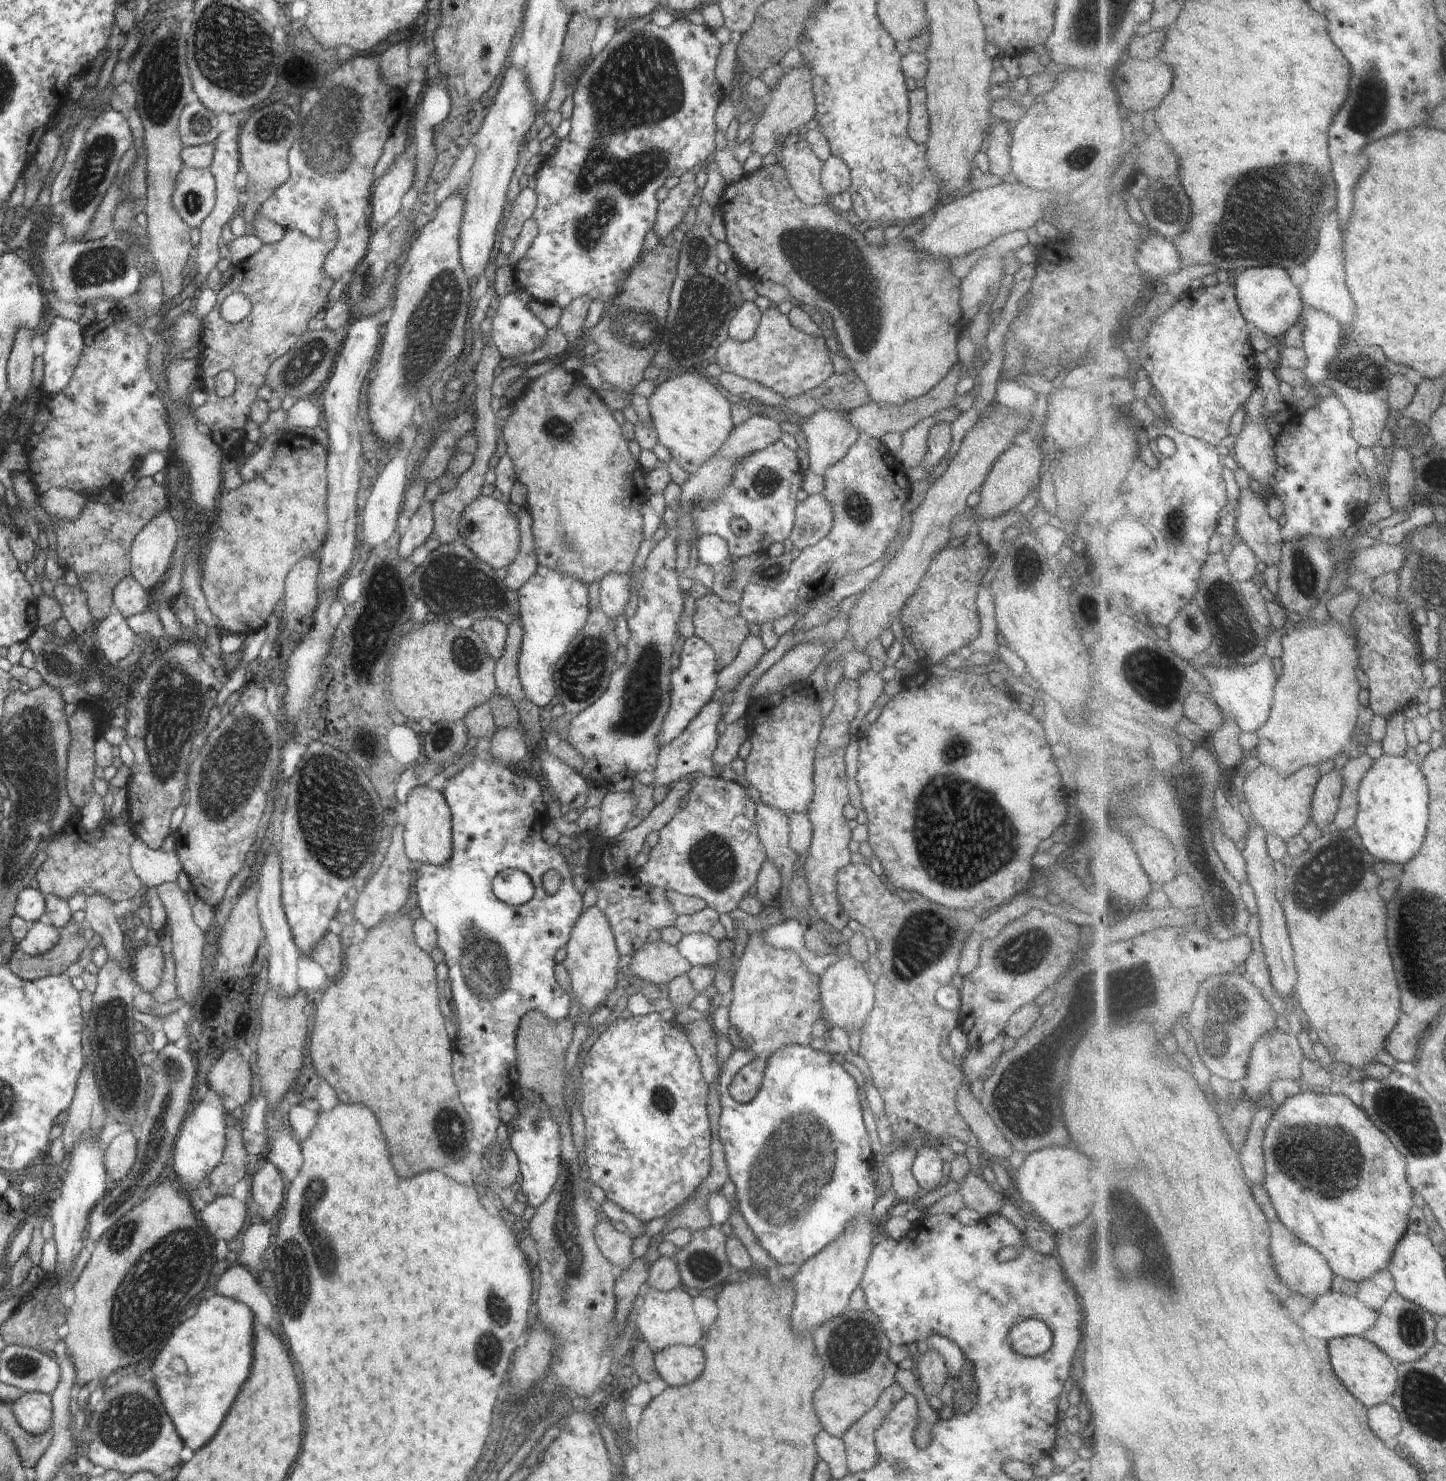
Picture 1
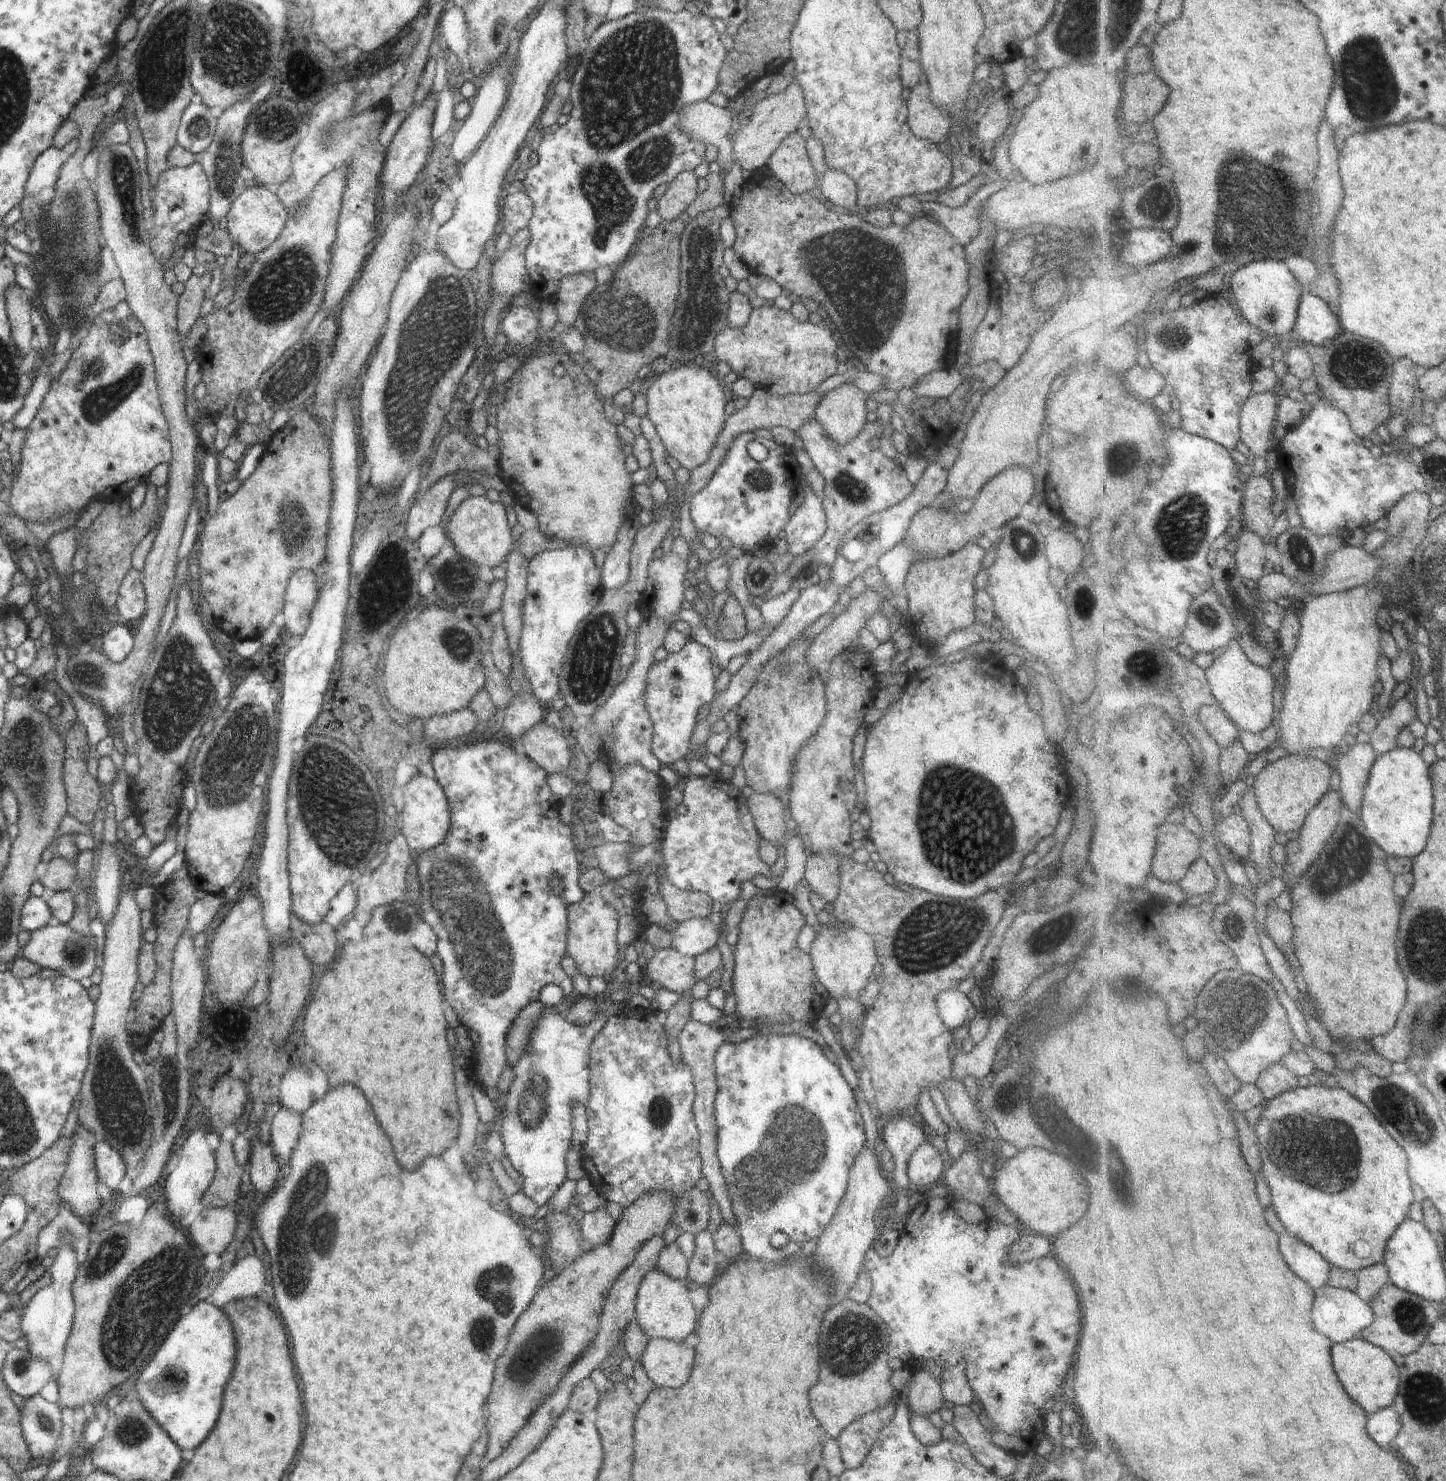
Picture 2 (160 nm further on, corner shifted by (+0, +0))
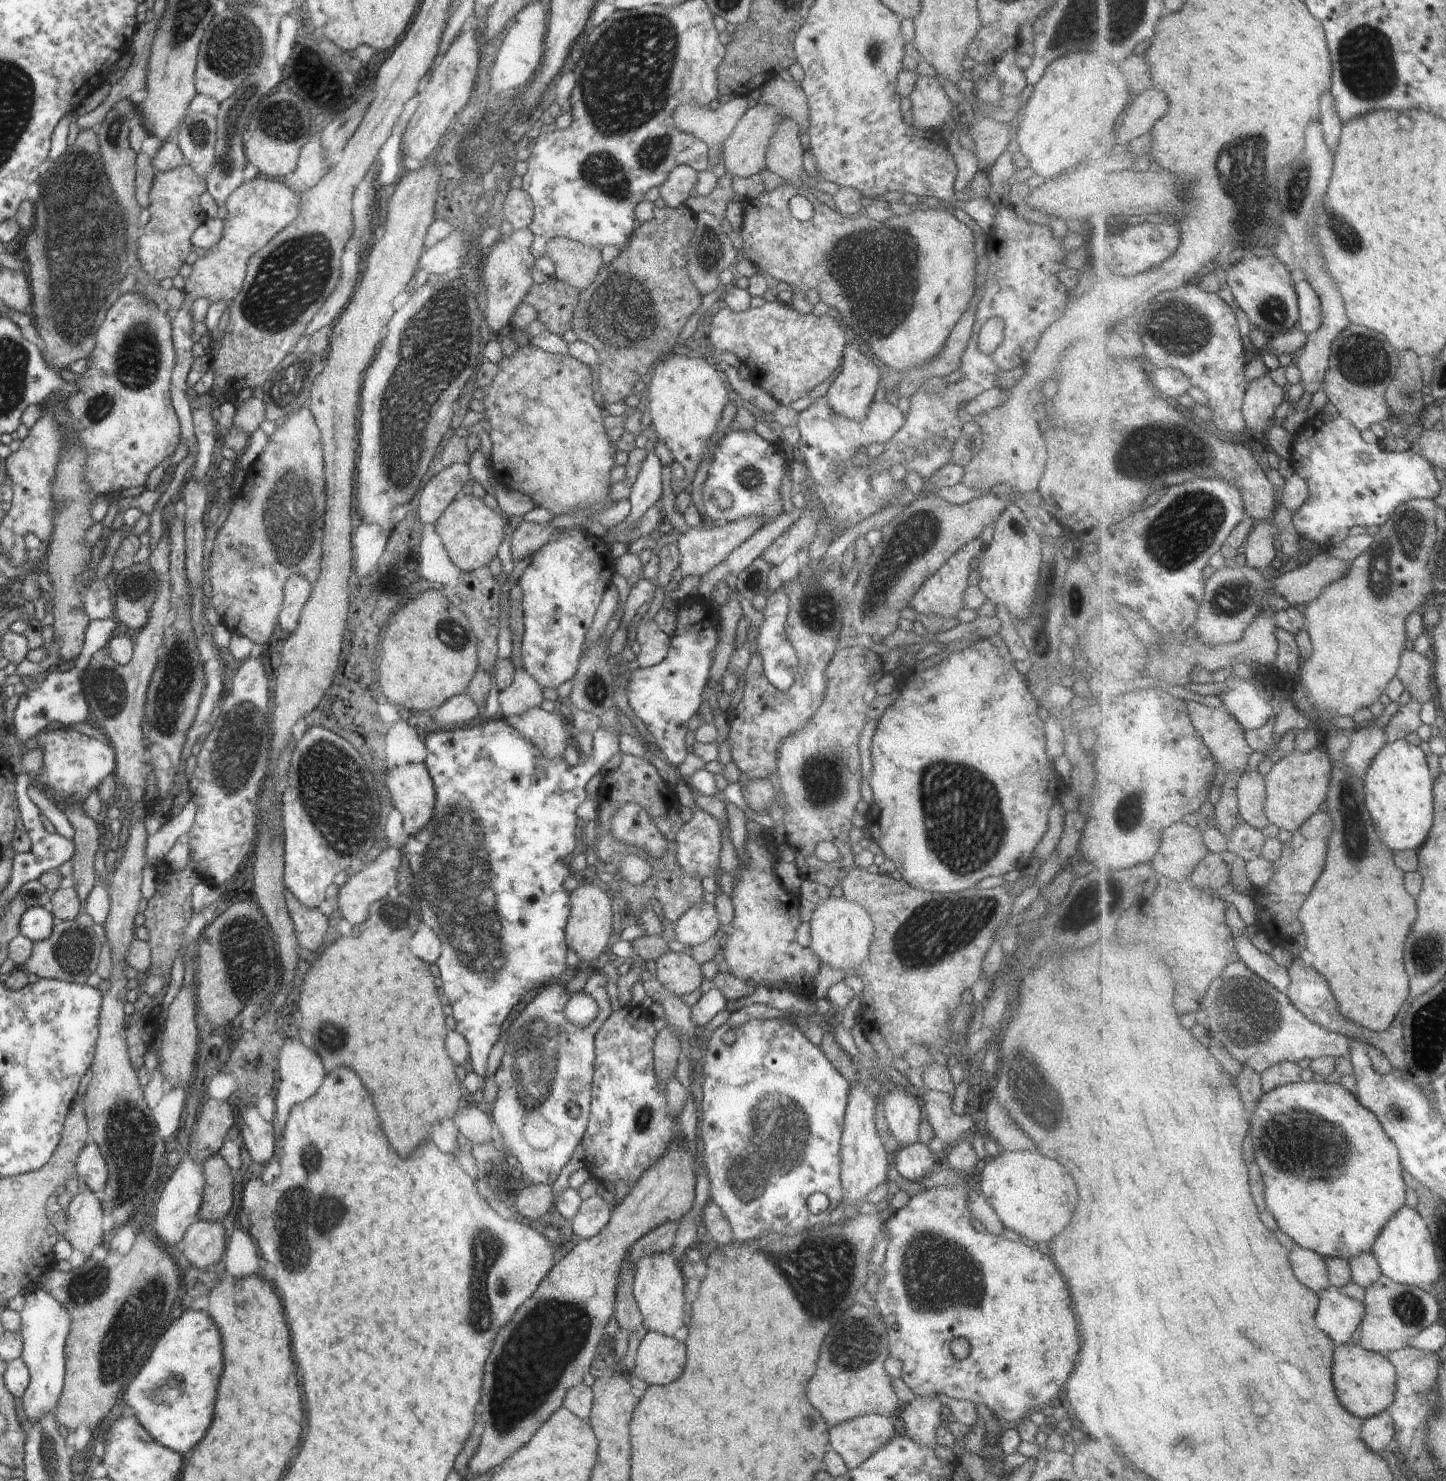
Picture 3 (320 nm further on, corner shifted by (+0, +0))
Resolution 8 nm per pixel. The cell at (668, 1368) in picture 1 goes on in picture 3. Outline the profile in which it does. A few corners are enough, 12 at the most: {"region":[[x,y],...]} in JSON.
{"region":[[648,1331],[632,1376],[647,1384],[674,1382],[686,1346]]}

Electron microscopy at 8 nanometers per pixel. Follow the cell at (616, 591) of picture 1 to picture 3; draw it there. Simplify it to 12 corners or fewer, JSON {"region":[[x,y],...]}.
{"region":[[646,451],[631,488],[631,529],[662,494],[662,462]]}

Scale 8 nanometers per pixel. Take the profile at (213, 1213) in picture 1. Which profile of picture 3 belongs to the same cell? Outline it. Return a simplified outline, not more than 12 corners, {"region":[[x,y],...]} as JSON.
{"region":[[191,1224],[179,1245],[185,1268],[203,1272],[225,1254],[226,1228]]}

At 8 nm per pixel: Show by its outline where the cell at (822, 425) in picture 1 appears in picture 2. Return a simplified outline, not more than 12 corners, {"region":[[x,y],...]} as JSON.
{"region":[[843,383],[823,396],[815,419],[841,445],[872,414],[868,394]]}

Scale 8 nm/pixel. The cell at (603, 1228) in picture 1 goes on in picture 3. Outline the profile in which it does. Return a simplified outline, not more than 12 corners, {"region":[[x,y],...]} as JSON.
{"region":[[598,1194],[583,1200],[571,1218],[573,1233],[596,1236],[612,1207]]}

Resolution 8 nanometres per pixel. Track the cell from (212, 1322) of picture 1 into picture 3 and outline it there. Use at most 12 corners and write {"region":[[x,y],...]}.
{"region":[[182,1312],[123,1401],[184,1454],[212,1424],[222,1342]]}

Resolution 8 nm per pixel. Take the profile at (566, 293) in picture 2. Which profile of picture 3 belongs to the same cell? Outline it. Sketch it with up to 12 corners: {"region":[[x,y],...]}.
{"region":[[551,238],[550,272],[585,291],[603,265],[601,250]]}

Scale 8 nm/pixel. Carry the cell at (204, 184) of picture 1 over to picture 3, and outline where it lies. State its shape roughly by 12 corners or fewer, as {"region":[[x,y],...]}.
{"region":[[189,164],[156,172],[137,258],[157,281],[178,276],[208,218]]}

